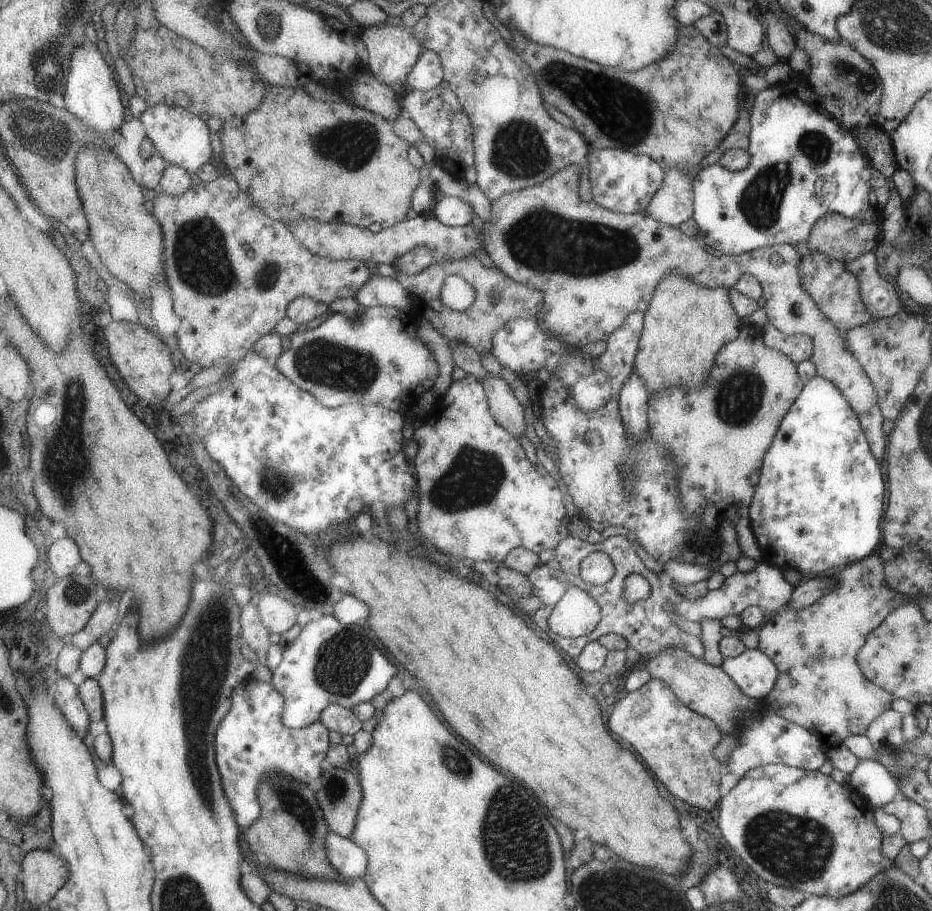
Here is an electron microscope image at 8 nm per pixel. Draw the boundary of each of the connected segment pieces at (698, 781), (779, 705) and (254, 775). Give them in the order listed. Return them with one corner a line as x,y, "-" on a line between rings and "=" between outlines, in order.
652,678
644,687
631,691
624,699
617,700
609,726
617,736
629,742
643,756
647,766
655,772
655,776
669,788
675,797
707,812
711,812
717,806
719,762
713,750
717,748
717,743
724,734
712,718
691,710
664,680
=
871,552
867,557
861,558
860,561
852,562
838,570
831,571
827,573
827,575
829,574
827,580
830,584
828,593
819,597
808,607
799,610
783,608
781,611
768,616
766,621
764,621
758,629
758,645
756,648
760,651
764,651
764,653
772,659
776,665
776,669
779,671
779,676
776,678
776,684
773,685
772,692
763,700
765,700
769,708
781,718
788,720
790,723
805,727
805,730
813,730
814,733
821,734
826,744
830,746
837,746
837,744
843,742
844,738
849,735
864,735
867,732
868,726
872,724
872,720
879,717
884,710
889,709
891,701
894,700
888,691
881,690
881,687
878,687
876,683
869,682
869,679
864,677
856,661
860,646
867,640
868,634
888,616
890,613
889,610
893,610
893,608
889,608
889,606
885,604
885,602
889,602
889,598
887,598
889,594
885,592
886,584
884,582
883,568
884,565
880,561
879,555
876,552
=
253,676
245,678
233,692
232,704
232,710
217,728
216,762
237,821
241,827
249,829
263,814
261,782
265,782
269,774
285,774
305,786
311,784
324,774
332,744
329,742
329,728
322,721
300,729
285,726
284,696
271,682

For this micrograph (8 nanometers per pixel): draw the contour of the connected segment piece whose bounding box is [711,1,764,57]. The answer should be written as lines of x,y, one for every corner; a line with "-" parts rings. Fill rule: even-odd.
717,1
711,6
725,21
725,45
750,57
759,50
764,37
764,27
760,17
752,10
746,13
738,12
739,10
736,10
732,4
726,5

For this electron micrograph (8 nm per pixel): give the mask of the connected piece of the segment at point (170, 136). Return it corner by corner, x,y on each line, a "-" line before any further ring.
160,104
150,106
140,116
146,126
146,136
149,137
161,155
171,165
186,168
190,173
197,172
213,156
213,142
209,134
210,126
193,111
179,106

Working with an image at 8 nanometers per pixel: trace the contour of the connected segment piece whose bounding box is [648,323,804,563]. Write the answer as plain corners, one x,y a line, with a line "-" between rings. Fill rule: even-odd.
758,323
739,326
737,338
724,344
703,387
672,386
665,391
651,395
648,410
650,430
660,443
664,443
676,455
676,465
680,469
678,490
680,507
685,516
701,516
709,504
714,503
719,518
732,522
736,532
741,555
759,563
763,552
751,530
748,506
760,478
760,468
764,454
772,444
776,430
791,408
792,402
800,396
804,385
795,371
796,363
781,351
770,349
762,342
762,330

